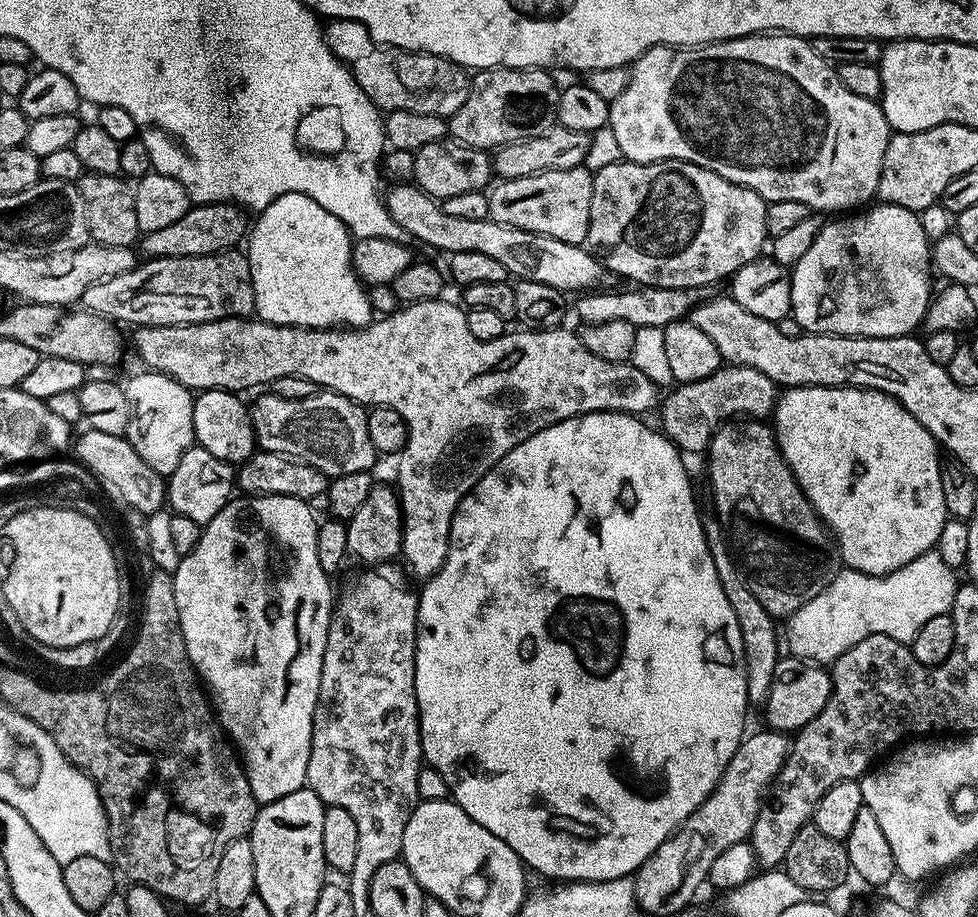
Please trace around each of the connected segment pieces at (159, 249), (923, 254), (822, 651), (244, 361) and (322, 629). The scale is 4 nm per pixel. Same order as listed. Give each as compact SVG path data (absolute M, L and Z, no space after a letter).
M197 204L189 207L188 212L182 214L182 218L178 218L178 222L171 226L143 233L138 241L138 248L145 257L153 260L209 256L215 252L232 250L239 245L236 243L240 239L240 243L245 239L244 216L246 217L245 209L235 204Z
M880 202L877 205L877 208L864 210L869 212L848 214L833 219L836 220L833 224L825 223L810 250L806 250L806 254L802 254L800 261L791 269L791 316L801 324L805 333L890 339L915 333L915 328L923 325L924 315L934 296L930 239L923 232L917 213L893 204Z
M936 550L914 558L914 562L906 562L906 566L885 576L837 571L822 595L810 598L806 606L787 617L787 651L799 660L828 666L843 652L850 650L850 646L874 634L889 636L899 644L911 645L914 634L922 630L925 622L951 613L958 587L956 575Z
M448 298L427 300L417 304L405 304L396 309L390 316L380 316L373 319L372 323L364 328L295 328L294 326L278 326L268 324L259 318L233 318L230 320L211 320L205 324L154 324L140 326L136 332L136 352L145 360L147 367L153 372L161 372L178 382L182 386L193 390L205 388L224 388L227 392L243 393L243 388L256 388L259 384L271 385L278 378L302 378L314 382L317 389L337 392L346 398L356 401L361 406L390 406L402 414L402 418L408 427L408 441L403 452L399 453L400 465L396 468L395 491L398 493L400 515L403 519L403 549L402 560L407 571L413 577L427 578L433 576L444 565L444 559L448 553L448 535L452 525L452 515L456 513L456 507L462 502L462 498L477 482L514 446L526 442L538 430L546 430L546 426L554 426L566 418L584 416L587 412L630 412L633 414L645 414L657 407L658 387L631 364L615 364L606 362L606 358L598 358L598 354L592 354L586 350L586 346L580 341L575 331L571 332L568 326L558 328L541 328L539 330L520 330L524 332L505 331L504 335L493 340L474 338L470 334L467 311L459 303L451 304Z
M270 494L269 496L237 495L228 501L228 505L209 524L203 525L200 540L192 547L191 552L181 559L180 565L172 573L174 582L174 602L178 606L178 618L182 626L182 638L186 642L186 650L196 675L206 685L211 699L214 701L214 715L220 721L229 741L234 745L250 782L250 790L254 794L257 805L263 806L278 798L286 798L286 794L294 794L294 790L305 787L308 779L308 763L310 762L310 742L312 741L312 719L318 702L318 686L322 678L322 658L326 650L326 634L332 621L334 607L334 588L329 573L322 570L322 562L318 562L318 527L317 513L312 511L309 501L299 500L293 496Z

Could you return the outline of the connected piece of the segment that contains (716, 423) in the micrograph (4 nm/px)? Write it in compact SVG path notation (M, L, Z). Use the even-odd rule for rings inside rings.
M725 363L714 374L710 374L710 378L702 378L698 382L689 384L677 383L668 393L670 393L669 396L665 400L663 397L658 408L660 420L664 423L662 431L680 449L681 453L689 454L688 452L703 453L707 449L708 443L711 442L712 435L719 430L722 424L729 423L733 418L744 417L763 421L765 418L771 417L776 410L778 386L770 378L766 378L766 374L762 374L762 370L754 370L745 364Z

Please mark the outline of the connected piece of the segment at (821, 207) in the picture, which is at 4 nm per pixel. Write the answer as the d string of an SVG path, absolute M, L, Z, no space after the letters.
M757 34L695 46L659 44L658 47L642 53L631 65L630 71L632 77L626 90L622 90L618 98L610 101L608 109L608 127L614 130L614 139L618 141L618 147L622 149L625 161L633 164L653 164L659 160L694 162L698 166L706 166L706 170L714 170L714 174L730 182L754 190L768 204L802 202L816 214L825 214L824 212L844 214L849 210L856 210L867 205L869 203L867 200L876 196L878 178L882 174L882 158L886 154L890 135L884 111L877 101L858 98L858 94L851 92L841 82L837 69L827 60L818 58L818 54L805 37L787 34Z

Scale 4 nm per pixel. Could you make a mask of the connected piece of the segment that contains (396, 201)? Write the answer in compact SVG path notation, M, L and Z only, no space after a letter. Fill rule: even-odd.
M412 182L392 184L389 189L386 192L386 203L394 222L398 222L398 226L402 226L402 230L409 237L413 236L440 252L451 254L470 250L473 254L487 254L502 262L502 266L506 266L509 277L543 282L565 294L584 294L601 287L602 265L587 247L567 244L558 238L550 238L546 234L530 230L518 230L514 226L499 224L490 219L457 218L446 214L441 201L427 196Z

